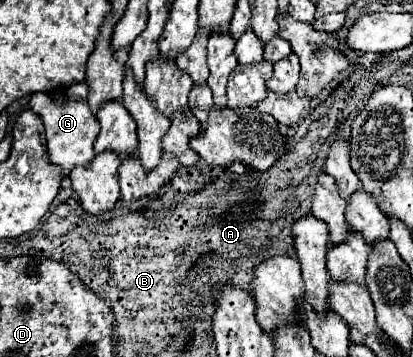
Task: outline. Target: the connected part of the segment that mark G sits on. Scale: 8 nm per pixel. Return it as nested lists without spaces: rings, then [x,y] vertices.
[[[79,82],[63,90],[61,100],[53,100],[49,94],[37,92],[31,96],[29,106],[35,114],[41,116],[47,134],[47,152],[49,160],[61,166],[63,176],[67,176],[75,166],[89,166],[93,160],[93,142],[99,134],[99,122],[87,106],[87,84]]]

